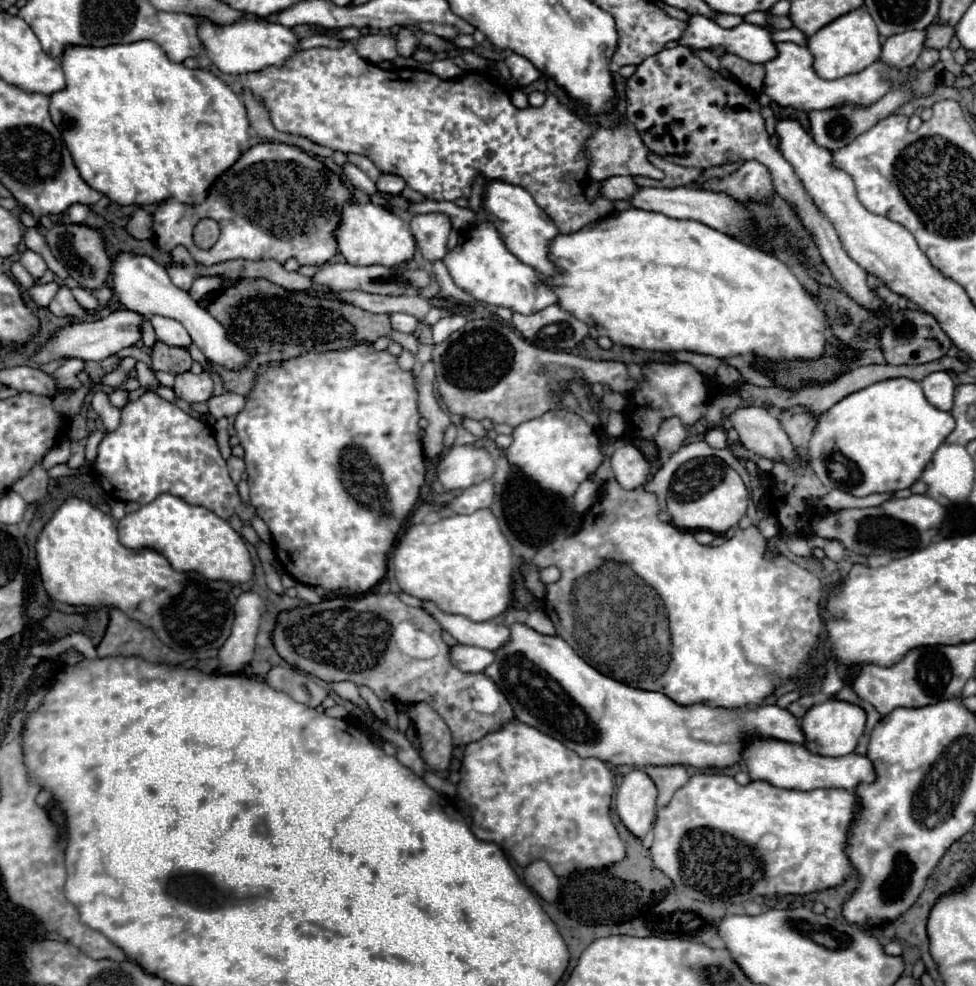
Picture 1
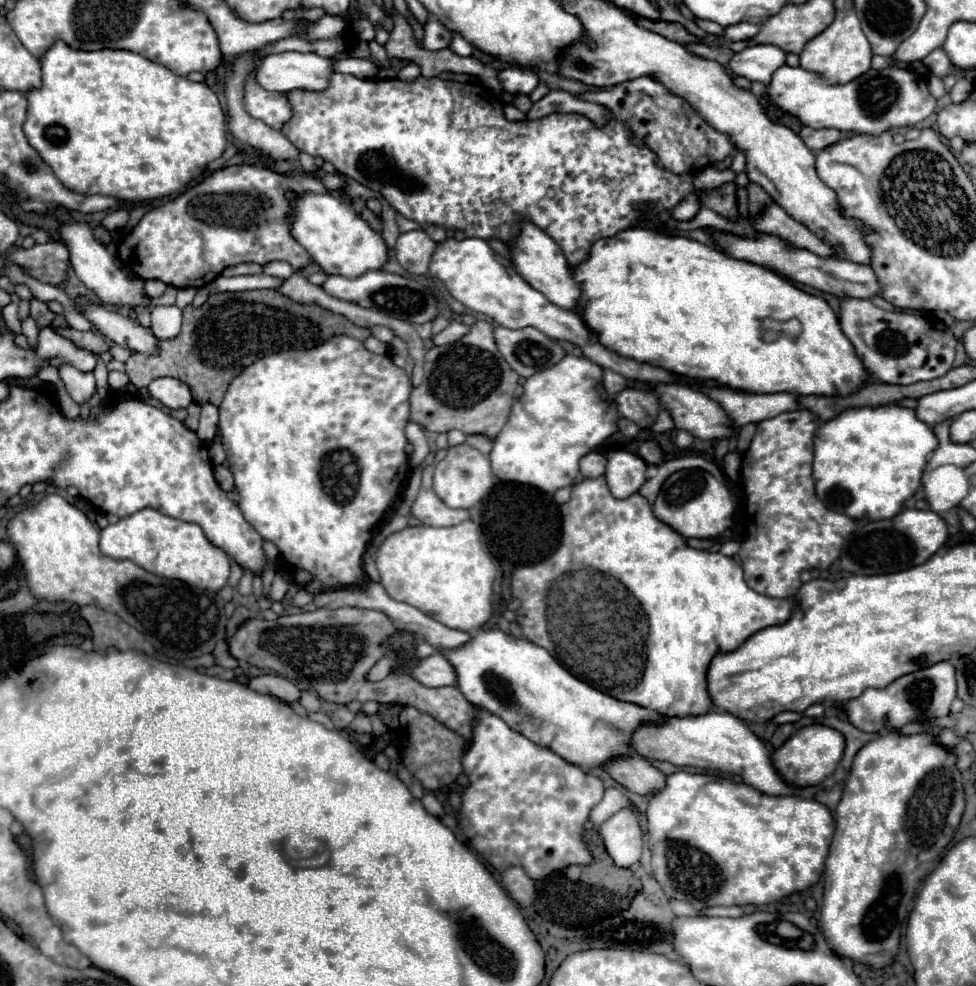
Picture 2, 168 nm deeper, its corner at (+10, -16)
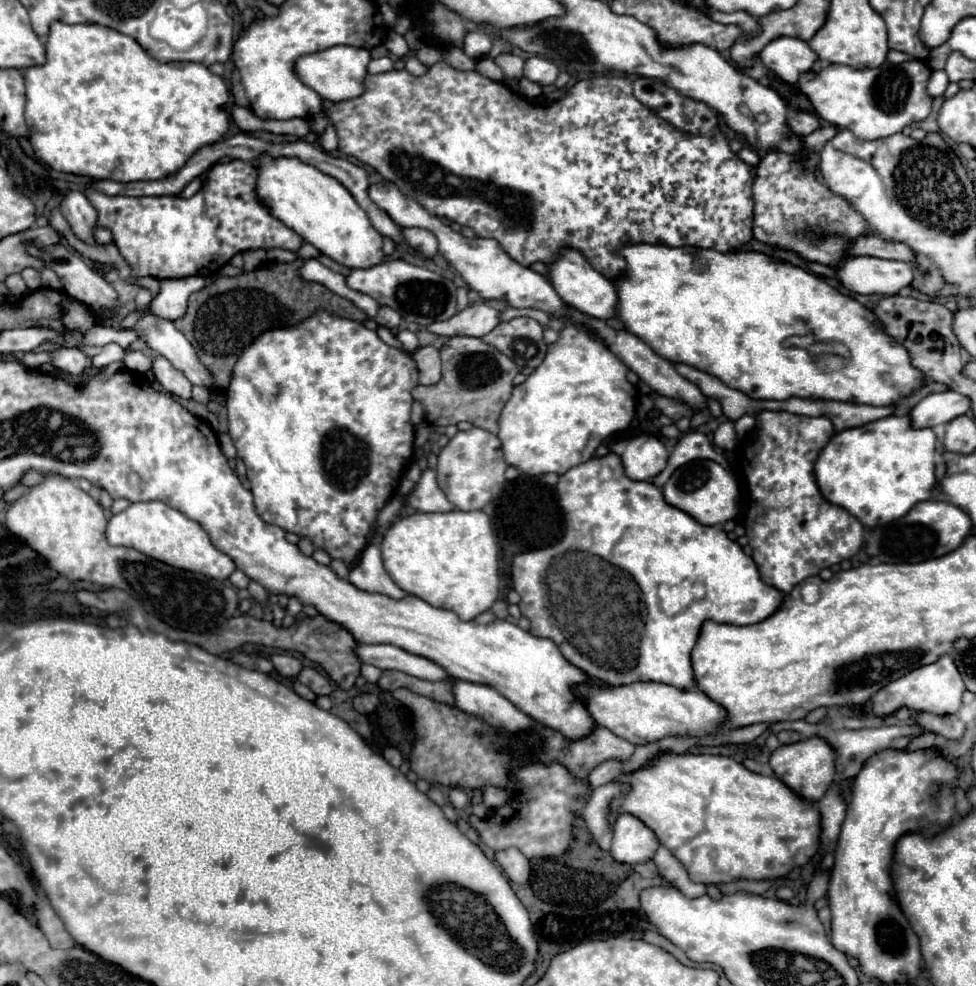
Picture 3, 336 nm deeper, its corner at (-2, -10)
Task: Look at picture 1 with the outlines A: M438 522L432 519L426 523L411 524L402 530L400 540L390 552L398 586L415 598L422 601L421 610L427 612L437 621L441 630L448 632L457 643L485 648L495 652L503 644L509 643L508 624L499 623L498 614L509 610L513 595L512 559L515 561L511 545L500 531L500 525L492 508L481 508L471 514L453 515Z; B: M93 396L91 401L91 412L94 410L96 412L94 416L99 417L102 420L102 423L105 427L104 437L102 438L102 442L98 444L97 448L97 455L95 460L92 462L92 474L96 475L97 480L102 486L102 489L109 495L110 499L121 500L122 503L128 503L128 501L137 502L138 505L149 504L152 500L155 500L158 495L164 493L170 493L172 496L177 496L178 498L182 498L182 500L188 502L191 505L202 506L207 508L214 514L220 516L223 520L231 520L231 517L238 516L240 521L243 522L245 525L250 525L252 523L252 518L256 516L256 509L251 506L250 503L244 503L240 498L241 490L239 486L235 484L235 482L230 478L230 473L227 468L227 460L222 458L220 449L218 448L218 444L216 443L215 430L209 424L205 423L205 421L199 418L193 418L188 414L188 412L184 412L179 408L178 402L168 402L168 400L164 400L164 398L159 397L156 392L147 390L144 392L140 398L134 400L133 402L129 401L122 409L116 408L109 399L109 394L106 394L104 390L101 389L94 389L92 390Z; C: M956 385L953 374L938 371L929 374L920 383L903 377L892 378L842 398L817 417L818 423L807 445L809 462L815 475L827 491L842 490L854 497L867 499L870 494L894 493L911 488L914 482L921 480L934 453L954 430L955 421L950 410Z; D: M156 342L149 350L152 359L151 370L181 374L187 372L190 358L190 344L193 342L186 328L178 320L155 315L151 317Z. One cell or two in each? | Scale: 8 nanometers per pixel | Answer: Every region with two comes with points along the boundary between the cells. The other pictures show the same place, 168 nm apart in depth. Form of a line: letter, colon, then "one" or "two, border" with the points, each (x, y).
A: two, border (421, 600), (430, 599), (447, 613), (459, 613), (474, 621), (490, 618), (497, 620)
B: two, border (121, 409), (119, 424), (113, 430), (105, 431)
C: two, border (920, 383), (923, 395), (933, 405), (949, 411)
D: two, border (156, 339), (172, 345), (187, 349)

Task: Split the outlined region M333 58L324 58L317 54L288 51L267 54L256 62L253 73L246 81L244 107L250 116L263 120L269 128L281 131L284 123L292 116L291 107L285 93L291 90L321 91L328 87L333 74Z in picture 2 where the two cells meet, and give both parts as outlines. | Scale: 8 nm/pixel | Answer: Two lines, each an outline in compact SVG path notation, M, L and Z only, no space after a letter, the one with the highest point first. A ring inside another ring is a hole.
M288 51L267 54L256 62L254 76L256 82L268 91L287 93L291 90L321 91L328 87L330 76L333 74L333 58L324 58L317 54Z
M254 72L246 81L244 107L250 116L263 120L269 128L281 131L284 123L292 116L285 93L268 91L256 82Z

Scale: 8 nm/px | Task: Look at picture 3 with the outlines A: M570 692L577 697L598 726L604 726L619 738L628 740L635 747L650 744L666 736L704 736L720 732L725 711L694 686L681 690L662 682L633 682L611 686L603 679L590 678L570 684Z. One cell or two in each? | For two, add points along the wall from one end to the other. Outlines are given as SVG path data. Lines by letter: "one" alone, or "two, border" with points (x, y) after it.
A: one

